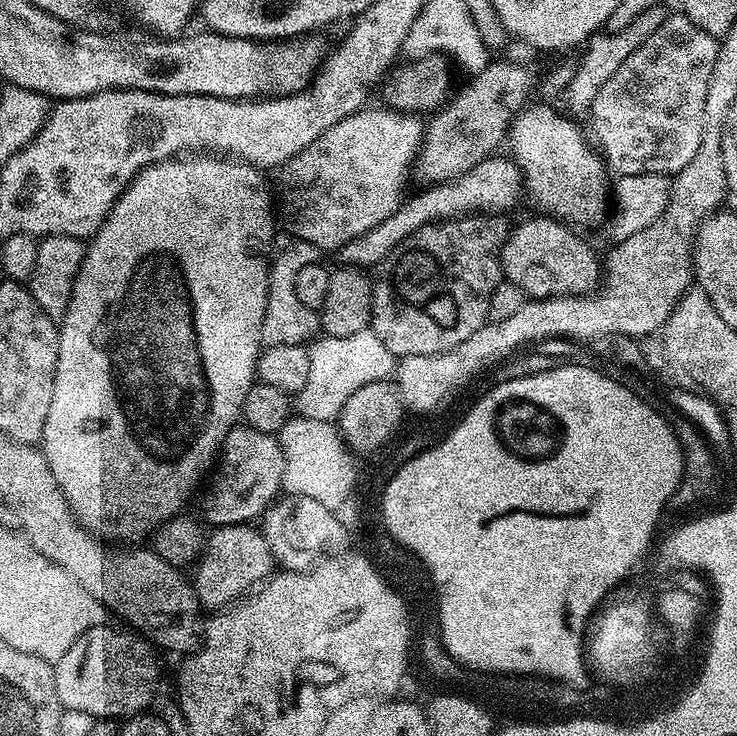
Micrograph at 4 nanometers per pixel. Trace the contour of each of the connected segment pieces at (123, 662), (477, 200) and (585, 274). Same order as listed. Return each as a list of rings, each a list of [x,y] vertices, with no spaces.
[[[103,624],[94,630],[86,630],[86,634],[79,636],[70,650],[66,650],[66,654],[55,661],[52,669],[54,690],[58,694],[61,709],[83,710],[93,718],[131,718],[147,709],[144,707],[151,702],[152,695],[156,692],[157,653],[145,637],[135,631],[120,628],[112,629],[112,626]]]
[[[500,155],[487,156],[478,166],[466,170],[466,174],[449,180],[447,184],[434,184],[420,190],[424,192],[418,193],[417,196],[409,195],[398,206],[398,210],[390,214],[390,218],[385,218],[378,222],[378,226],[366,230],[366,234],[358,234],[358,238],[350,238],[350,242],[341,246],[338,249],[339,263],[349,268],[372,270],[382,262],[382,258],[386,258],[386,254],[390,254],[390,250],[394,250],[394,246],[410,238],[414,230],[422,230],[422,226],[439,224],[442,220],[455,220],[479,213],[481,210],[504,210],[500,208],[514,207],[520,196],[522,200],[524,176],[512,159],[507,155]]]
[[[536,214],[533,220],[524,220],[513,227],[500,249],[500,267],[503,275],[514,286],[524,291],[525,297],[534,300],[548,300],[552,296],[587,296],[597,291],[602,280],[602,260],[596,252],[565,221],[555,219],[547,214]]]

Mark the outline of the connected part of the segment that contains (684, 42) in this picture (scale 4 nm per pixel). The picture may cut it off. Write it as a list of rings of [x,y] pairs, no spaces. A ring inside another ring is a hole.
[[[669,15],[598,90],[590,113],[591,135],[594,140],[596,135],[603,161],[617,177],[675,174],[694,158],[702,143],[706,89],[717,43],[717,37],[698,30],[688,16]]]

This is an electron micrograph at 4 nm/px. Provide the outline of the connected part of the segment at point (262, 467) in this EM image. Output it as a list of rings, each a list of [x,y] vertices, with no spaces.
[[[247,426],[229,430],[224,445],[220,447],[218,463],[207,481],[209,484],[204,492],[204,501],[200,504],[199,515],[205,521],[208,519],[209,525],[247,524],[255,521],[255,516],[256,519],[263,517],[269,504],[281,495],[286,448],[276,440],[279,439],[271,432]]]

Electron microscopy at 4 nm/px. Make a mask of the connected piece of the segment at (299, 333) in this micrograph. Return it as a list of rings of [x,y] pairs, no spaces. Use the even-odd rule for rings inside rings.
[[[293,239],[292,245],[271,261],[268,270],[268,297],[266,298],[266,314],[262,318],[262,334],[260,343],[264,346],[290,346],[291,344],[307,345],[320,332],[320,318],[317,309],[302,306],[298,302],[298,294],[294,294],[294,274],[302,270],[302,266],[317,263],[322,256],[321,249],[305,240]]]

